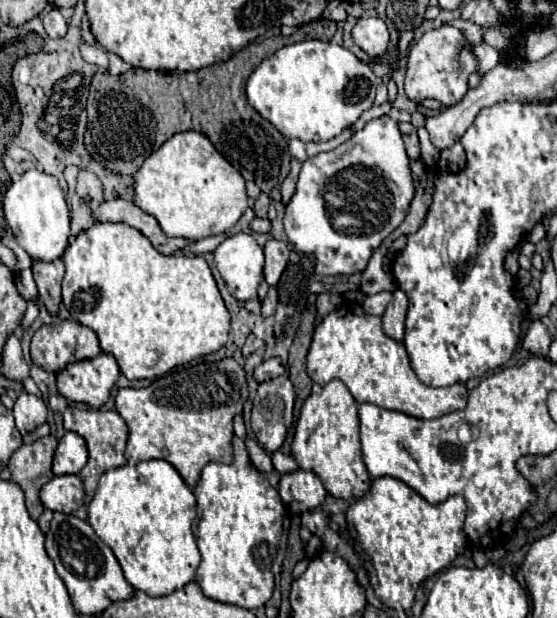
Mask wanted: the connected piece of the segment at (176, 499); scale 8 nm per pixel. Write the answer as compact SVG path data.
M145 460L135 466L125 464L121 468L105 472L99 478L99 486L87 508L87 522L97 532L97 536L113 550L127 582L135 590L145 592L147 596L167 596L195 580L201 556L191 532L193 520L195 520L193 490L183 482L181 474L167 460Z

